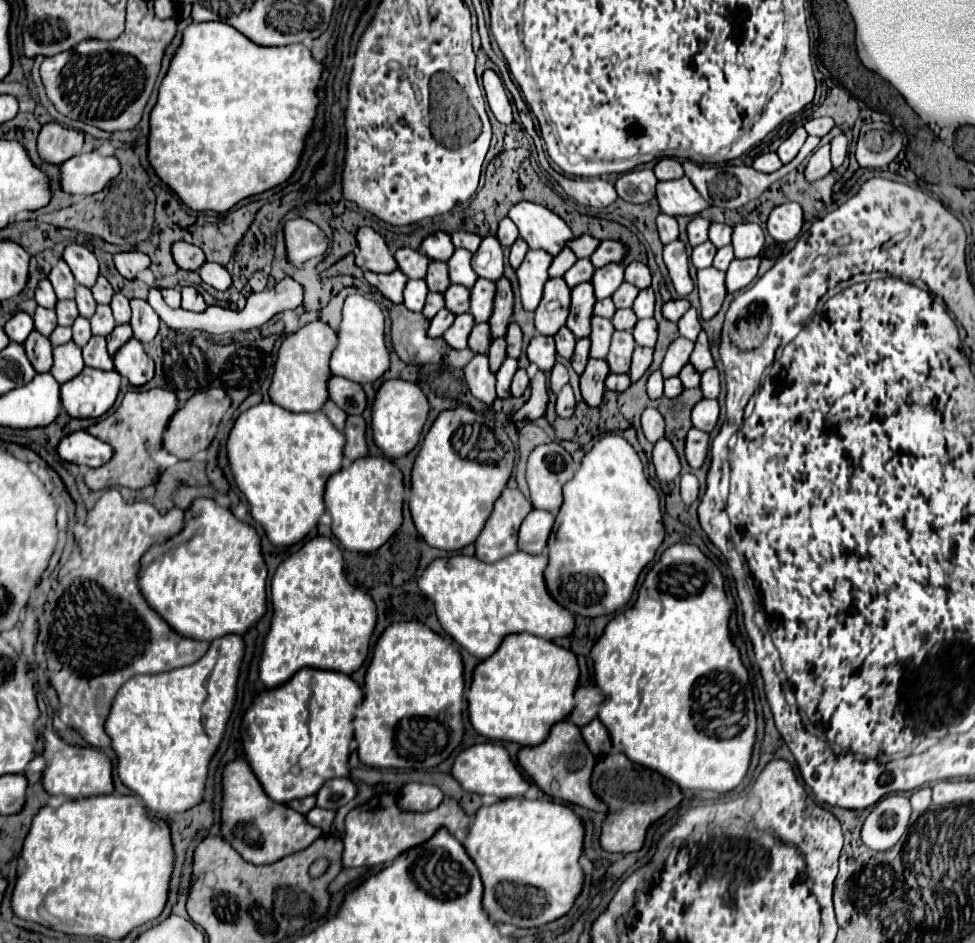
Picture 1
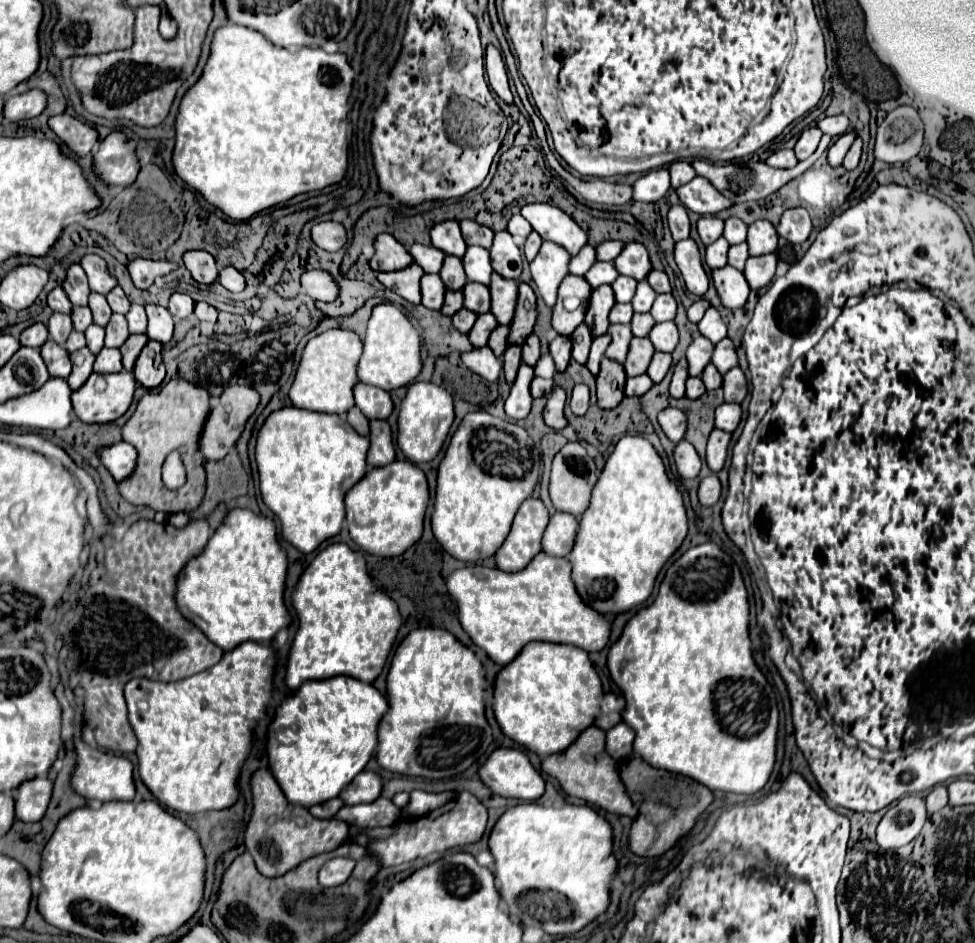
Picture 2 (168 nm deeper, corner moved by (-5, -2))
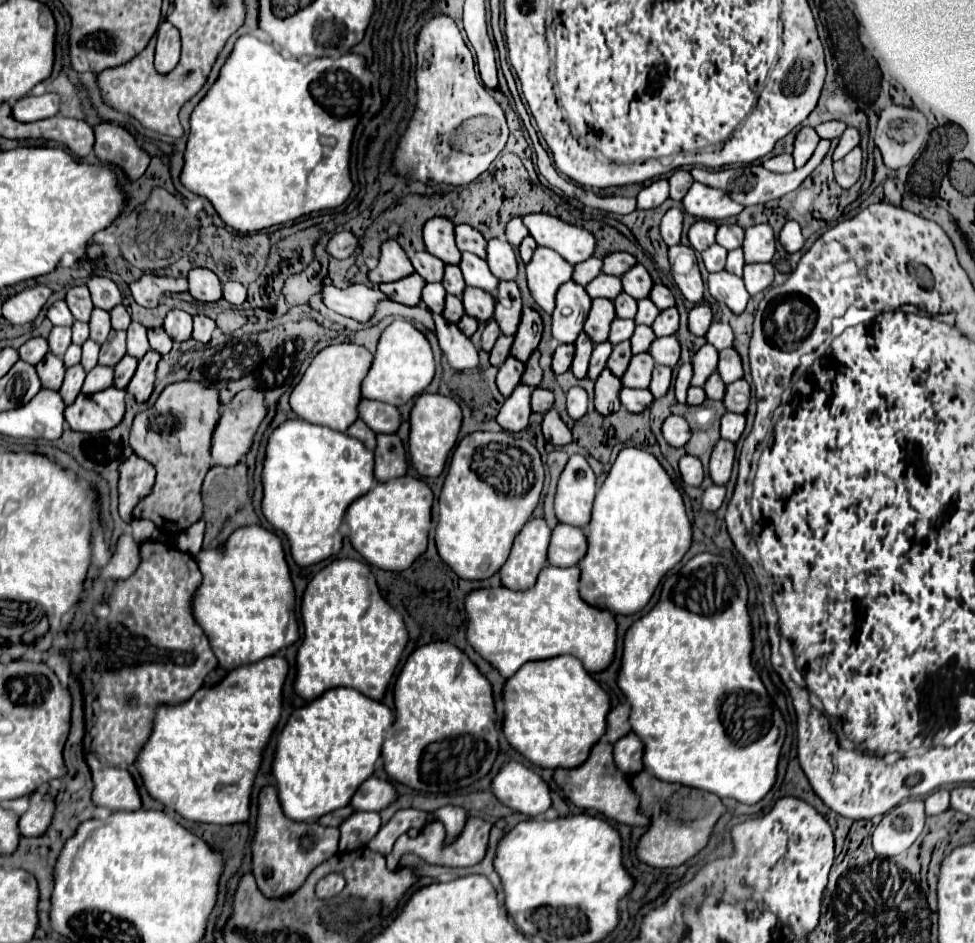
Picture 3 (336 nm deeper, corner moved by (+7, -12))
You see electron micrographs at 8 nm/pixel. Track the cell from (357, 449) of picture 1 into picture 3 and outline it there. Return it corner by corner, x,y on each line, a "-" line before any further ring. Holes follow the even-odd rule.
378,435
376,455
376,479
386,483
390,479
402,477
408,471
406,445
398,435

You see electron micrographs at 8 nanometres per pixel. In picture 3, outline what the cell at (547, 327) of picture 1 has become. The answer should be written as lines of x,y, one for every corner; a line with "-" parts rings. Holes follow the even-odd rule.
574,281
564,283
556,295
556,309
552,313
552,335
560,343
574,343
588,317
592,299
582,285

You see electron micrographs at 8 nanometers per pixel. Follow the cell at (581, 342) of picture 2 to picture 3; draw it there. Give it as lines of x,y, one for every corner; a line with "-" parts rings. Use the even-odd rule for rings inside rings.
584,331
578,335
574,345
576,345
576,353
574,353
574,361
572,361
572,373
578,379
582,379
588,373
588,363
590,363
590,355
592,355
594,345
592,345
590,337

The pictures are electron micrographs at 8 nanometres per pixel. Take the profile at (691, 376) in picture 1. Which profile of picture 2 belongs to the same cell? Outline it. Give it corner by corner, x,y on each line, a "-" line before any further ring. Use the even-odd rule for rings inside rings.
708,363
708,367
702,371
700,379
704,381
706,389
718,389
718,387
722,385
722,375
720,375
718,369
716,369
714,365
710,365
710,363

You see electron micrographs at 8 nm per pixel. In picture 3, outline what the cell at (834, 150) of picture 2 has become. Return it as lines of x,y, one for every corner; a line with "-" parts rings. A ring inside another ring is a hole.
848,127
846,131
844,131
844,135
840,137
840,143
838,143
838,147
834,149
834,161
838,161
838,159
842,159
846,153
850,153
856,145
860,143
860,133
858,133
858,129
856,127

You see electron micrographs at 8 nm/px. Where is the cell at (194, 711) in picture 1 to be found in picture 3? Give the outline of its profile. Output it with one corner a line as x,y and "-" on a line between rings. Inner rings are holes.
272,655
230,671
224,681
198,689
196,695
182,705
160,707
154,719
154,731
138,755
138,771
148,793
188,821
216,825
246,823
250,819
250,795
262,753
282,715
286,677
288,661

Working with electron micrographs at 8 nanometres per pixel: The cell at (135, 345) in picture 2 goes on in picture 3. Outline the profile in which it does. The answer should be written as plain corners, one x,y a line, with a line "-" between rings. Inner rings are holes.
126,355
126,357
120,361
120,365
114,367
114,371
116,371
114,387
118,387
118,389
126,389
128,383
130,383
130,379
132,379
132,375
136,373
136,365
138,365
138,361
136,361
134,357

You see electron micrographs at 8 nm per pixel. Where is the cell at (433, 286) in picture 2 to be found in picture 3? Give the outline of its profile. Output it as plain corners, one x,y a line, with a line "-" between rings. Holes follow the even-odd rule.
428,283
422,293
422,303
434,313
442,313
444,311
444,297
446,297
446,289
442,283

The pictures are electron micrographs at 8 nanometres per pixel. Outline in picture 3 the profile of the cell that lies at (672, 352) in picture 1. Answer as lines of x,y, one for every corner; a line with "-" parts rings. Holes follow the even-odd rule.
704,345
704,347
692,357
692,365
694,365
692,385
702,387
704,381
716,371
716,365
718,365
718,351
716,351
716,347

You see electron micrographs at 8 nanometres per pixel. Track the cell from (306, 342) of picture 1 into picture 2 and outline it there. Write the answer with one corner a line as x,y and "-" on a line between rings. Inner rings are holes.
328,329
312,337
302,349
300,365
296,369
294,383
288,391
288,397
298,409
312,409
320,413
344,415
352,405
352,387
358,381
356,363
362,355
360,337
348,329

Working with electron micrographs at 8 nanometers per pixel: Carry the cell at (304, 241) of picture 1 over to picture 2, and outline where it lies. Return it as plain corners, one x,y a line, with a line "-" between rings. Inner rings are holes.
322,221
312,227
312,241
324,251
338,251
346,243
346,231
340,223

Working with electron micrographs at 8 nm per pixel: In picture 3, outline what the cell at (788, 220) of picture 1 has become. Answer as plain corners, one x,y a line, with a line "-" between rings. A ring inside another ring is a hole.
788,221
784,229
780,231
780,243
788,253
796,253
804,247
804,237
800,231
800,225
796,221

